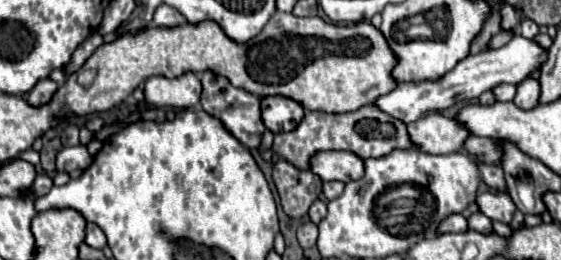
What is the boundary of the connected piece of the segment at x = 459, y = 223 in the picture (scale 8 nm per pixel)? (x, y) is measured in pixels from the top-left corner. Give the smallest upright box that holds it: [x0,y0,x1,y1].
[436,213,468,235]

